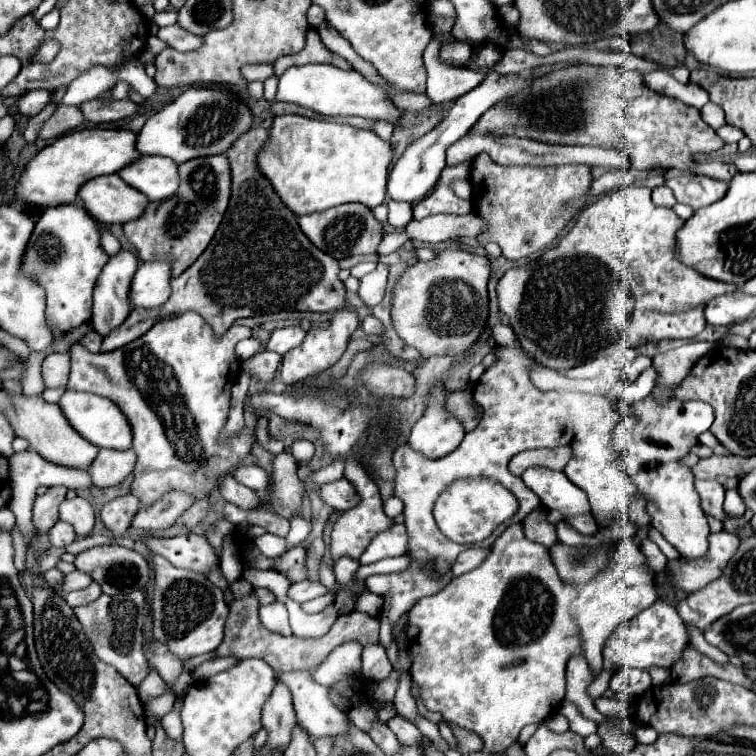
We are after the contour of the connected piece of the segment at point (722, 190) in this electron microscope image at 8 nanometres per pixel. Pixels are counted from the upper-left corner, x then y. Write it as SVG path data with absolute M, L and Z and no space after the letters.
M681 175L675 179L665 179L665 185L673 189L679 203L685 203L693 209L719 201L729 189L725 181L717 181L705 175Z

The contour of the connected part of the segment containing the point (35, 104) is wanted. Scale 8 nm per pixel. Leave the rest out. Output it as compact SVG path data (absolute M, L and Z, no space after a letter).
M29 91L17 101L17 111L27 117L33 117L49 103L51 103L51 91Z

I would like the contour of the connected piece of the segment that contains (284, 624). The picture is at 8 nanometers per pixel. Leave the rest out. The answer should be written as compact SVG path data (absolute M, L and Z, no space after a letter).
M279 601L259 607L259 617L261 617L261 623L273 633L281 633L281 635L291 635L293 633L291 627L289 627L289 621L287 621L287 613L281 611Z

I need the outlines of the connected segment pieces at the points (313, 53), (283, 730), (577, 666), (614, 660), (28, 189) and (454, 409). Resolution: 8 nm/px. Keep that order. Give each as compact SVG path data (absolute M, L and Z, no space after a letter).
M309 29L307 31L307 43L299 53L293 55L283 55L279 57L273 67L275 67L275 75L279 75L279 69L289 69L293 65L307 65L307 63L329 63L341 69L351 69L351 63L341 59L339 55L331 53L319 39L317 29Z
M275 679L273 693L263 705L261 723L269 731L269 741L263 747L263 753L269 753L277 747L285 749L289 745L291 729L297 723L297 719L295 719L295 709L291 703L291 691L287 691L287 687L279 683L279 679Z
M575 655L569 659L567 663L567 691L565 691L565 699L575 703L579 713L585 719L595 721L597 725L607 723L607 717L601 715L599 711L595 711L593 699L587 695L587 687L593 681L593 673L585 661L583 655Z
M659 597L657 603L639 613L631 625L627 623L617 627L615 653L605 653L605 669L619 669L619 667L649 669L651 665L671 669L671 665L681 657L683 649L687 647L689 637L687 631L683 631L683 621L679 619L677 609L673 609Z
M79 129L63 135L29 161L17 185L17 195L35 207L75 203L79 187L87 183L87 179L117 173L125 165L131 165L131 161L139 159L139 153L135 151L135 139L137 135L127 129Z
M453 391L447 399L447 409L463 423L465 431L473 431L481 419L481 413L475 409L471 395L465 391Z

